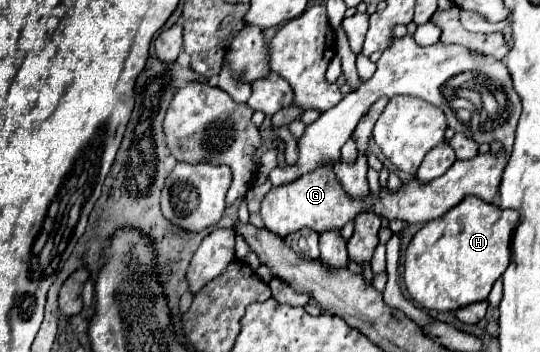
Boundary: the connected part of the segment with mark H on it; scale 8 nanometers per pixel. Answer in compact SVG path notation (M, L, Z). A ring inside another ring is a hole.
M468 197L450 209L444 217L424 223L406 249L404 259L404 283L406 291L420 307L428 311L454 311L478 301L484 301L494 285L494 281L506 271L510 259L510 239L518 223L518 213L512 209L500 211L478 197Z

